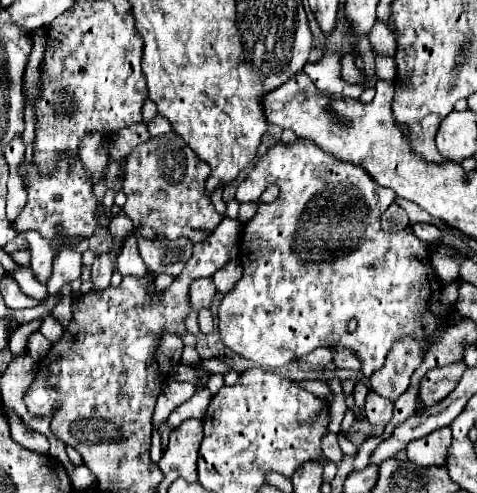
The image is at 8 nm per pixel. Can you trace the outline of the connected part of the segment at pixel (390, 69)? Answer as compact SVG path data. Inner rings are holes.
M377 56L375 58L377 62L377 78L379 80L393 80L395 78L395 60L393 58L387 58L387 56Z

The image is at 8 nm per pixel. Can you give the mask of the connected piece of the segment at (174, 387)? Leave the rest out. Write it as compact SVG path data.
M167 380L163 384L163 392L157 398L155 404L155 414L153 414L153 426L159 426L161 422L167 420L167 416L185 400L193 396L193 384L189 382L177 382L177 380Z

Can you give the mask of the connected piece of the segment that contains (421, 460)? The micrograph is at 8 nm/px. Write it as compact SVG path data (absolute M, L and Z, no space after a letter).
M439 428L407 446L407 458L419 466L443 466L443 456L451 444L451 428Z

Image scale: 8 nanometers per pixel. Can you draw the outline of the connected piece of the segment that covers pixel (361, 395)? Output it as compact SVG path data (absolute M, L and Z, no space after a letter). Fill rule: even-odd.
M357 382L355 392L353 392L353 398L355 398L355 406L357 406L357 410L363 410L367 394L369 394L369 388L367 388L363 382Z

